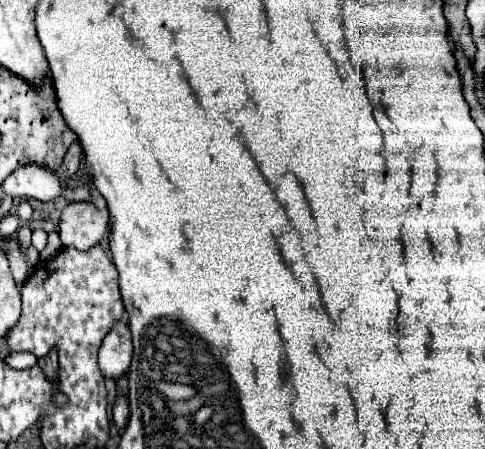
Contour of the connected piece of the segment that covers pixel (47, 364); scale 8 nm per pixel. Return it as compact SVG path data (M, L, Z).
M53 349L46 357L38 359L38 365L53 383L57 382L58 355L56 350Z

